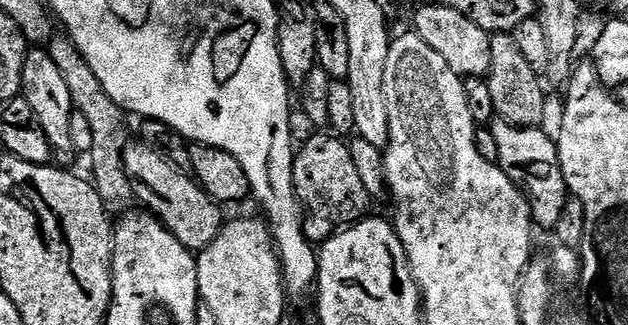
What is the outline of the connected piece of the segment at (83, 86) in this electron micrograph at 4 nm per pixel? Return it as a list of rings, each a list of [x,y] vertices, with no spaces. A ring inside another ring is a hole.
[[[52,35],[46,50],[53,58],[57,70],[63,75],[69,90],[69,98],[73,98],[73,106],[77,112],[85,114],[89,122],[89,130],[93,130],[93,146],[89,153],[91,159],[90,179],[93,181],[97,194],[103,199],[104,204],[114,206],[122,200],[131,200],[133,196],[133,185],[123,169],[123,149],[125,141],[129,136],[129,120],[122,108],[109,94],[105,94],[105,86],[101,86],[97,74],[93,74],[93,66],[85,62],[81,50],[66,35]]]

